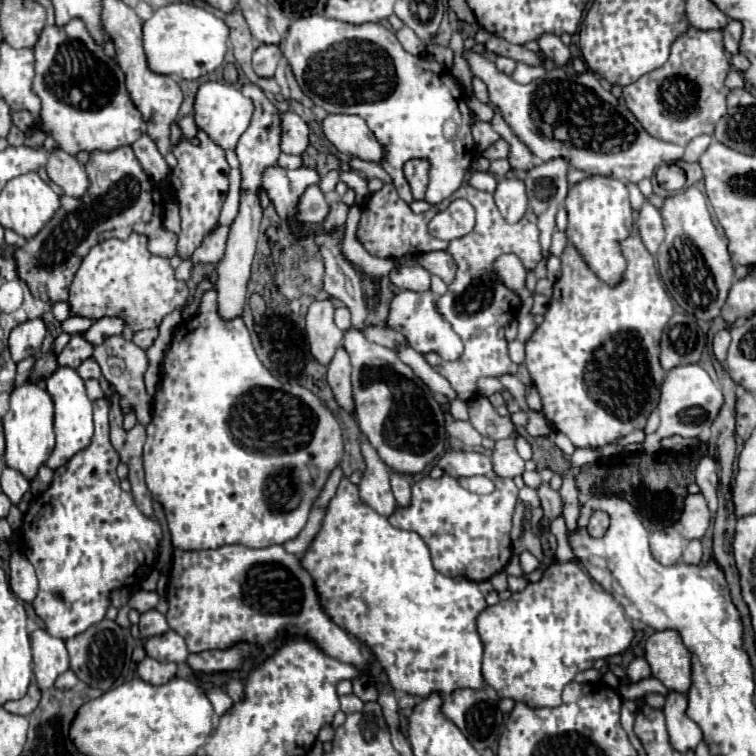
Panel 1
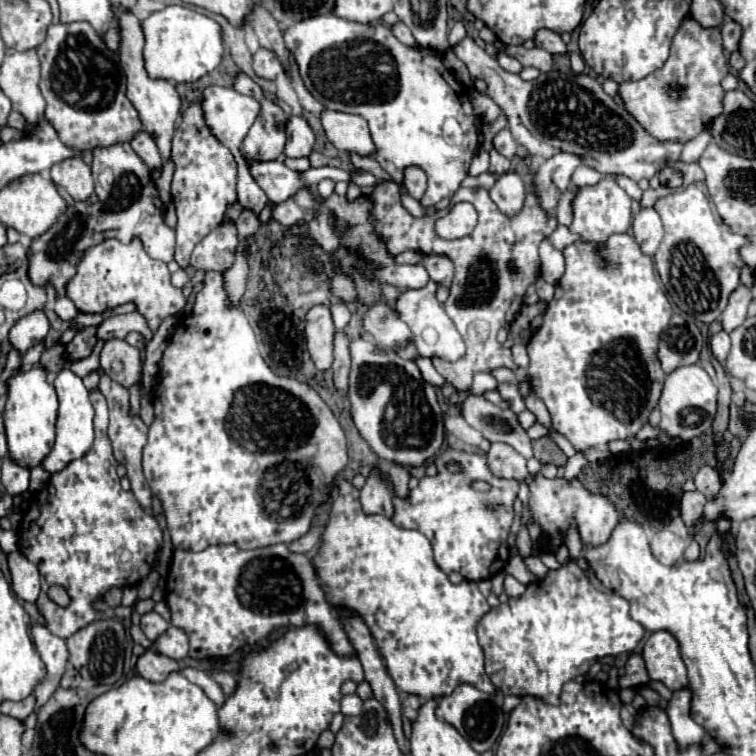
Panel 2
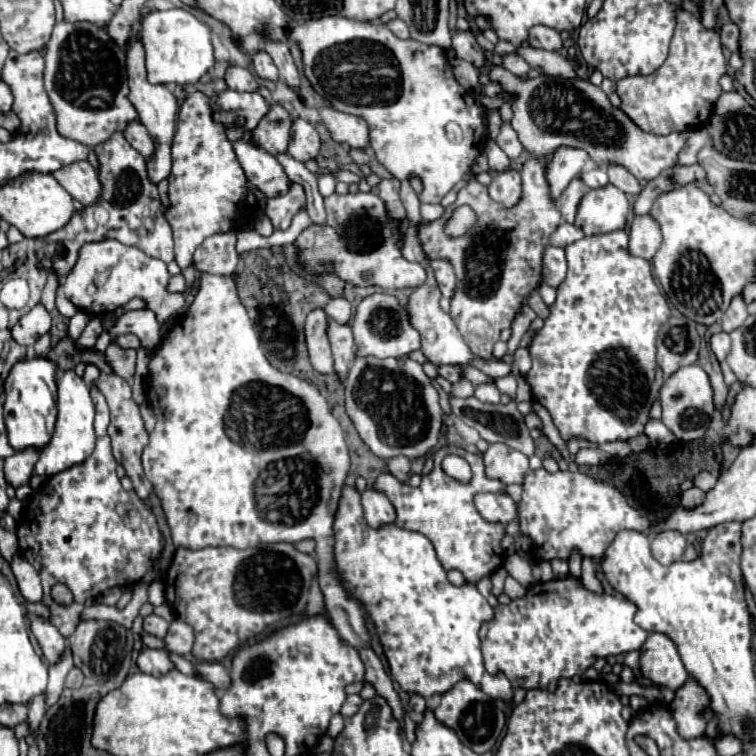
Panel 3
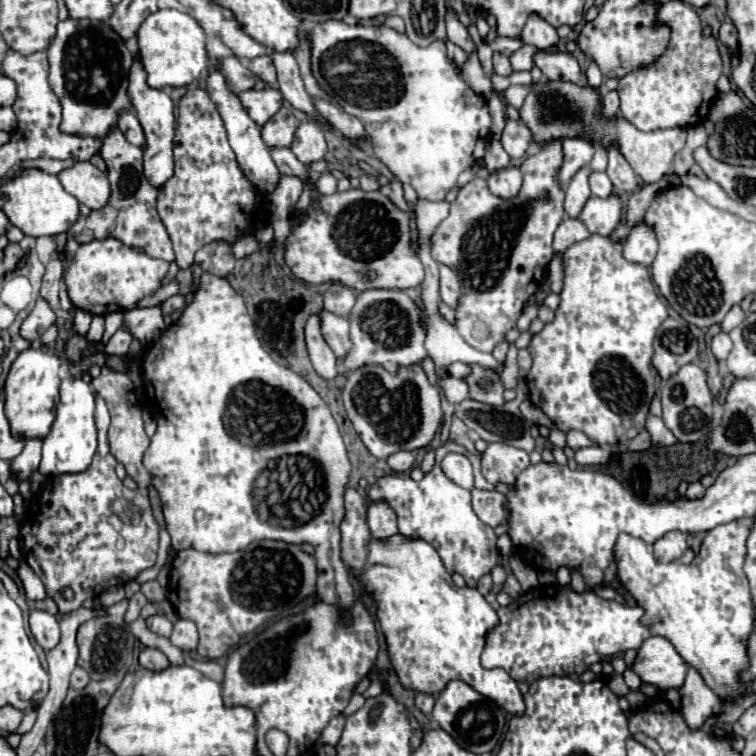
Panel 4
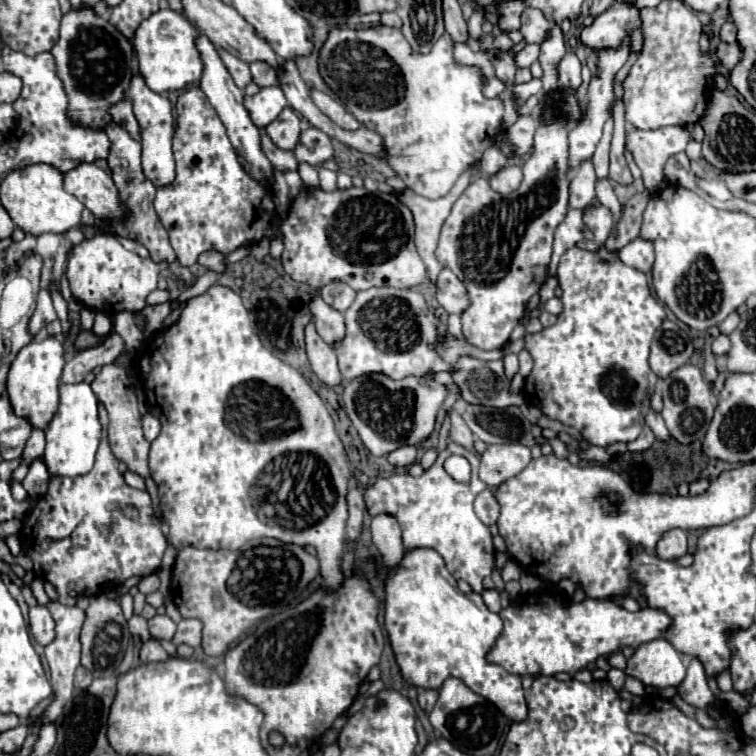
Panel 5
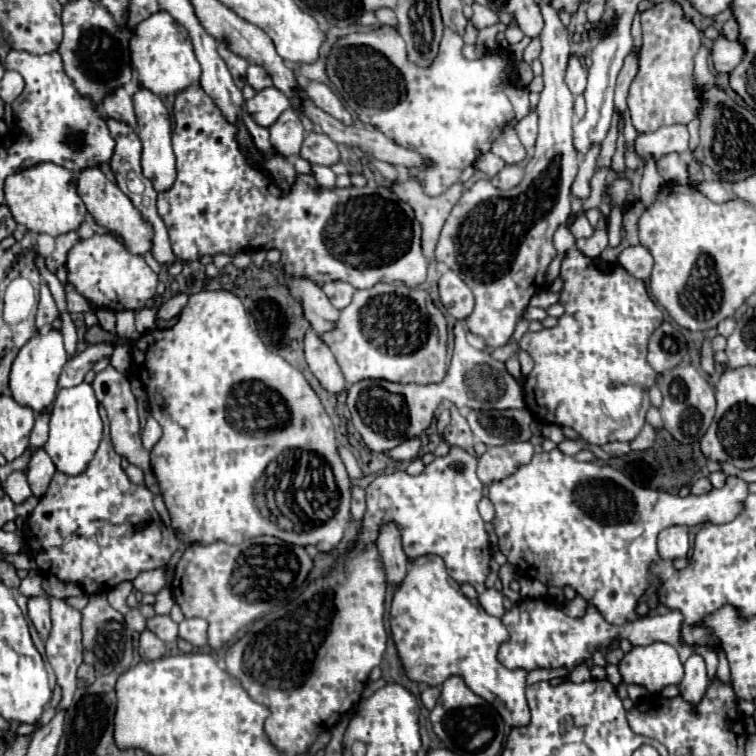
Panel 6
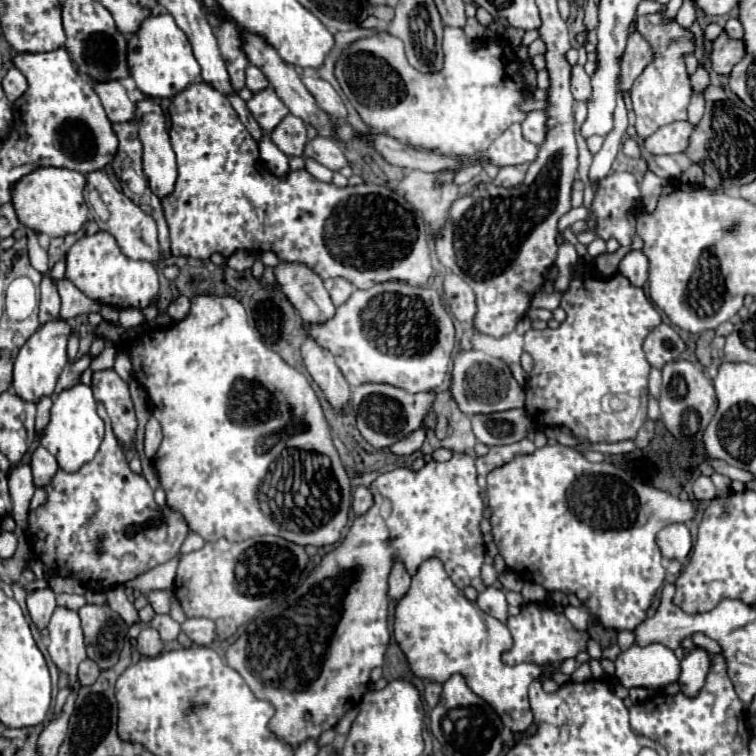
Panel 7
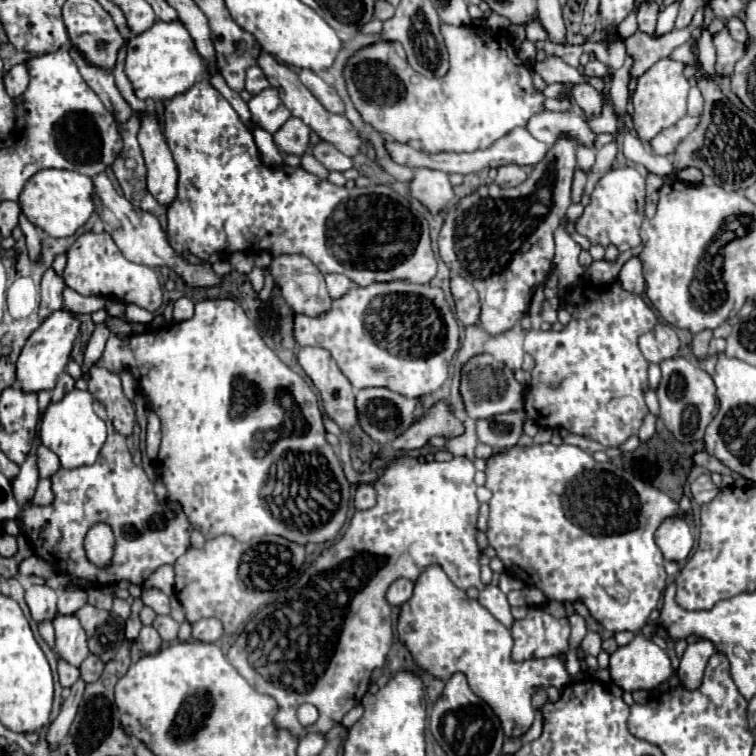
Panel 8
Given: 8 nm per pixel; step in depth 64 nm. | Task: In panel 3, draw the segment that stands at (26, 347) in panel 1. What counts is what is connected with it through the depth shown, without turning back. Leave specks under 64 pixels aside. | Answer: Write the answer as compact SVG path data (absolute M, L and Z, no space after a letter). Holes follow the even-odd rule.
M38 304L28 314L24 314L20 322L12 328L12 338L22 346L32 348L34 342L50 330L50 324L52 324L50 314L42 304Z

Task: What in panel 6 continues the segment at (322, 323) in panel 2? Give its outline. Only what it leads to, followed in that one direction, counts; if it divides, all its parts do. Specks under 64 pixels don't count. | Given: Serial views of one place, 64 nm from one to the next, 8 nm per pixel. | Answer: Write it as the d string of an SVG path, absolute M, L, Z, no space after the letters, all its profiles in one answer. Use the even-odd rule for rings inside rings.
M308 330L306 338L304 338L304 354L306 354L306 362L310 366L310 372L320 380L324 390L328 390L332 394L346 390L346 380L340 372L340 366L336 364L334 354L320 340L320 336L314 334L312 330Z

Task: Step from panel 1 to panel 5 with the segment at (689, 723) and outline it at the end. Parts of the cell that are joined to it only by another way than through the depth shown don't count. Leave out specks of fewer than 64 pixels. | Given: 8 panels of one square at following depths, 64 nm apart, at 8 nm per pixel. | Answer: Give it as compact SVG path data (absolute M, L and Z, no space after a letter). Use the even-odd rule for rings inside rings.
M696 658L690 660L686 678L676 690L686 704L690 704L694 708L700 708L700 710L706 710L706 708L710 708L718 702L714 692L708 686L708 678L704 674L704 668L702 668L700 660L696 660Z

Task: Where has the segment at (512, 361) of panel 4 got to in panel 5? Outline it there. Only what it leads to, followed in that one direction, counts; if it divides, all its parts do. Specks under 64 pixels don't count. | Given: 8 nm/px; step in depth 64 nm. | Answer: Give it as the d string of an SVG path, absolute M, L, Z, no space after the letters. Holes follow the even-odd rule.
M506 354L504 356L504 372L506 372L508 380L512 380L514 374L518 372L518 356L516 354Z

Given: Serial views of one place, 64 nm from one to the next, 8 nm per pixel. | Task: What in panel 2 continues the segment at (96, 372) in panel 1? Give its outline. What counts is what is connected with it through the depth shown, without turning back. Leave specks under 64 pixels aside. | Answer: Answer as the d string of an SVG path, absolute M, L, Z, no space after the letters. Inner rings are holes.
M98 344L96 350L92 352L92 356L88 356L88 358L84 358L84 360L80 360L80 362L72 362L72 364L70 364L70 370L76 372L78 376L80 376L80 374L98 372L98 370L100 370L100 366L98 366L98 352L100 352L100 344Z

